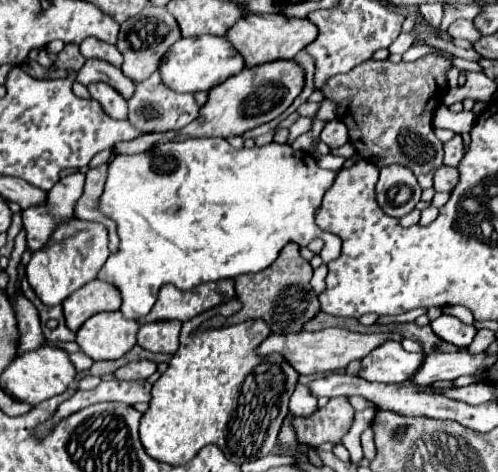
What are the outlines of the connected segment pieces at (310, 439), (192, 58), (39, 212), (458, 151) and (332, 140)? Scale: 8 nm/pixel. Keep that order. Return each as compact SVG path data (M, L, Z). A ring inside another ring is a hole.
M334 397L324 409L318 409L312 417L296 417L294 427L300 443L322 445L322 443L342 443L354 421L354 407L348 397Z
M202 35L202 37L192 37L192 39L182 37L180 41L176 41L160 65L160 75L166 87L178 93L196 93L196 91L210 91L212 87L220 85L222 81L240 73L242 69L244 69L244 59L226 41L226 37Z
M76 172L61 178L48 192L46 205L28 207L22 211L26 241L32 251L46 245L54 227L74 217L72 209L83 193L85 175Z
M454 135L450 141L444 143L444 165L458 167L458 163L460 163L462 157L464 157L462 137L460 137L460 135Z
M332 119L324 125L322 133L320 133L320 141L324 141L330 149L342 147L344 143L348 143L348 129L340 119Z

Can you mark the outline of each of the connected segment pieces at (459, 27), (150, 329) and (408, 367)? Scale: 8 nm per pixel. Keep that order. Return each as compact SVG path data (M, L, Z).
M456 19L450 27L448 27L450 35L454 37L460 37L460 39L468 39L468 41L478 41L482 35L476 31L476 27L472 25L472 21L466 21L466 19Z
M152 321L140 327L138 345L154 353L176 353L180 321Z
M386 341L362 359L360 377L378 383L402 383L422 365L422 353L408 353L400 343Z

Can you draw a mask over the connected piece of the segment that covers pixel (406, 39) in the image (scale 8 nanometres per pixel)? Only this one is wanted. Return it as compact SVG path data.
M400 33L400 35L398 35L398 39L388 47L390 55L394 55L394 53L402 55L402 53L412 45L412 41L414 41L414 35L412 35L412 33Z

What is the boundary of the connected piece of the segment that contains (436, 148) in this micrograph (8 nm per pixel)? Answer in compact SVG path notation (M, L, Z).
M424 55L412 63L398 63L398 65L388 59L386 61L370 59L344 75L334 75L332 79L328 79L322 91L324 91L324 97L336 101L344 109L340 117L342 121L348 123L350 143L354 145L356 153L362 159L374 163L378 169L392 163L404 165L416 175L420 187L428 189L432 187L436 159L438 159L438 167L442 167L442 141L438 141L434 135L432 117L434 117L434 111L444 103L444 95L448 91L446 73L450 67L452 67L450 59L436 57L436 55Z

